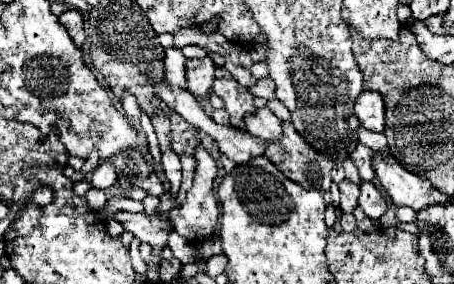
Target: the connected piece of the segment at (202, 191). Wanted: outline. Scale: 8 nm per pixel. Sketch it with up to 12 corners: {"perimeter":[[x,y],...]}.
{"perimeter":[[198,147],[192,189],[168,211],[174,231],[198,245],[218,223],[218,171]]}

